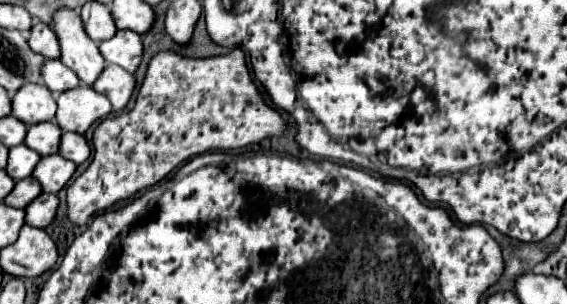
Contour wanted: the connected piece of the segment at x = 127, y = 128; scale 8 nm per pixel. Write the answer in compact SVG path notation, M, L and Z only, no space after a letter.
M240 48L212 58L190 58L174 50L158 52L148 64L134 108L128 114L104 118L96 126L94 158L66 190L68 220L82 226L96 212L152 188L192 156L258 144L268 136L282 136L286 128L288 122L266 104L252 82Z

